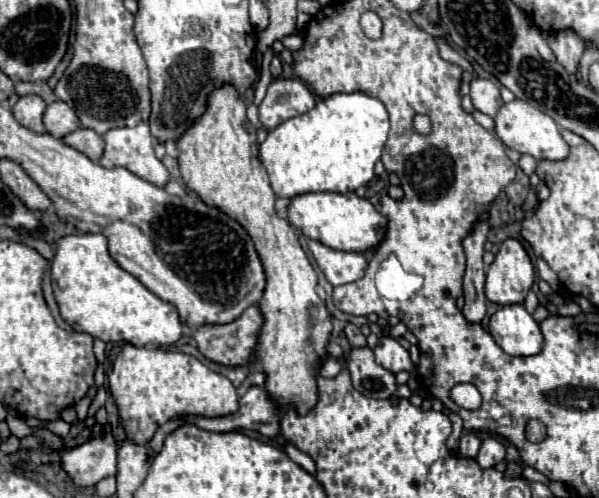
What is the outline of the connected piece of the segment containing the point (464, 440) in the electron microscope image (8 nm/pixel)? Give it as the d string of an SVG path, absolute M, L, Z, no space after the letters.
M467 431L461 435L459 451L457 451L459 457L475 457L479 453L479 449L481 449L481 439L473 431Z

